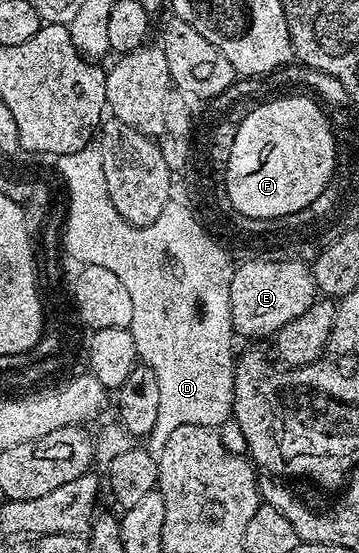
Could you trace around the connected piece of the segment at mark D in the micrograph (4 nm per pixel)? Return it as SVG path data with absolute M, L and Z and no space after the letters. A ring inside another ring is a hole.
M95 144L82 151L62 155L59 163L72 187L72 218L70 225L62 225L68 239L62 249L72 261L83 257L81 266L97 265L114 271L122 279L130 299L134 302L134 319L130 326L139 360L154 371L158 379L158 423L150 435L151 448L158 451L170 439L170 431L187 425L219 427L232 417L232 375L234 372L234 334L228 330L230 285L228 261L224 253L200 232L179 203L170 203L149 225L132 225L124 219L110 201L106 175L102 171L102 155Z

